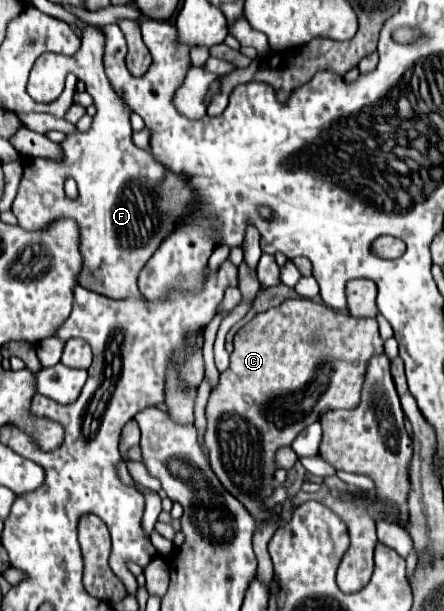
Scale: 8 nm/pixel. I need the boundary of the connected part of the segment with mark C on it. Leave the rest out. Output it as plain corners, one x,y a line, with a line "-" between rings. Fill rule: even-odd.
286,299
280,307
258,313
236,333
230,367
220,373
220,381
208,397
208,425
204,431
204,443
208,447
210,467
218,475
222,485
250,511
250,515
260,521
254,533
254,553
258,559
258,577
266,585
270,585
274,573
272,559
268,555
268,541
280,527
278,521
266,521
276,515
270,507
266,507
266,499
272,497
274,485
278,485
278,481
274,479
276,451
288,447
300,431
318,421
326,411
358,407
362,383
366,377
366,363
370,363
374,355
382,353
384,341
378,333
376,319
356,319
348,313
338,313
310,299

